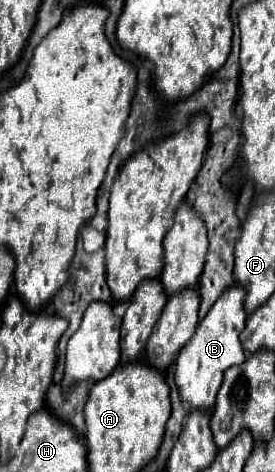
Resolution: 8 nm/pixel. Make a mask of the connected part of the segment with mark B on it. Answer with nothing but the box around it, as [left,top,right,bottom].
[175,285,247,411]

